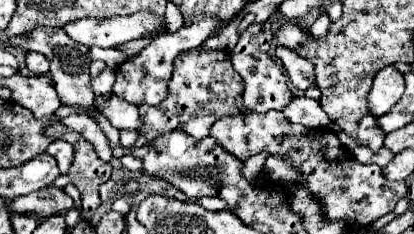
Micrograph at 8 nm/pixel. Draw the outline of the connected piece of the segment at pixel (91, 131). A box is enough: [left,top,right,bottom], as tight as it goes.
[61,114,113,162]

